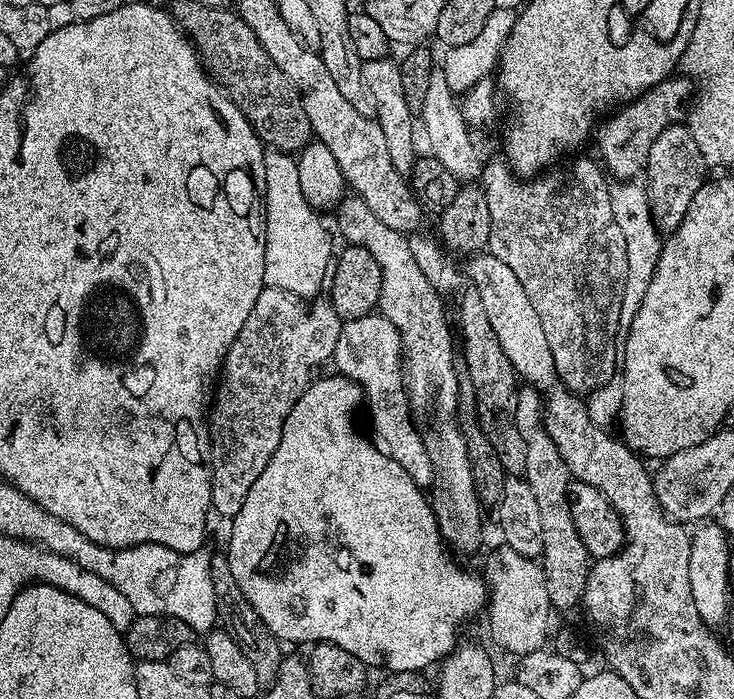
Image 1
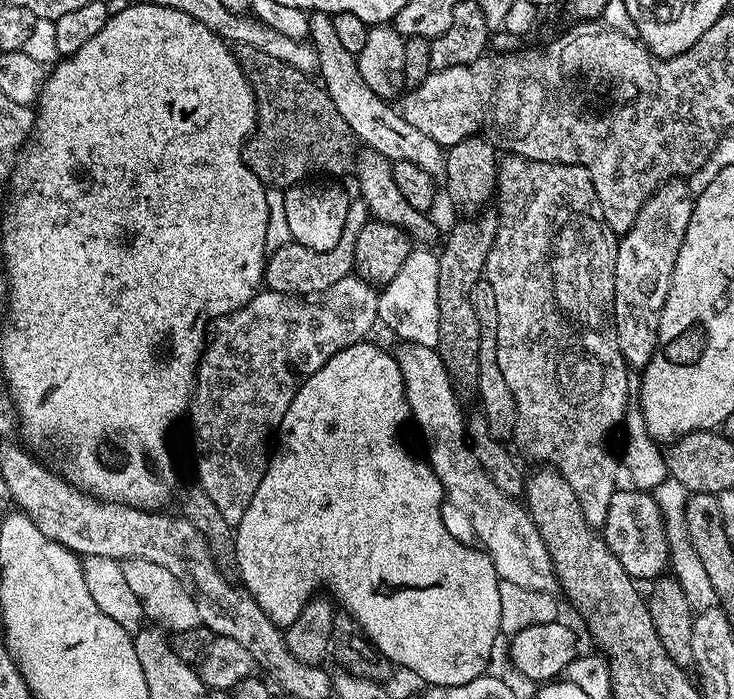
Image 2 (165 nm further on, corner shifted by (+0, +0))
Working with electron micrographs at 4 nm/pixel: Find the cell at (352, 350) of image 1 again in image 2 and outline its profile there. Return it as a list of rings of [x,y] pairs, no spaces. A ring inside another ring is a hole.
[[[404,344],[401,349],[395,357],[404,379],[408,411],[411,419],[416,419],[428,443],[426,459],[438,482],[442,482],[447,503],[452,503],[472,523],[480,539],[479,547],[492,559],[494,570],[501,580],[526,586],[526,590],[555,593],[558,581],[552,570],[546,542],[542,542],[542,534],[527,507],[519,499],[502,494],[502,490],[494,486],[494,478],[482,470],[482,462],[478,462],[466,435],[466,412],[460,409],[461,397],[452,384],[439,351],[417,344]]]

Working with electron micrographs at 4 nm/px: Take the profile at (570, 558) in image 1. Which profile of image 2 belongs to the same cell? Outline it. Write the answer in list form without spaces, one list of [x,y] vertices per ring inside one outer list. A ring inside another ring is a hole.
[[[505,155],[499,161],[498,171],[496,174],[496,191],[498,193],[498,204],[500,200],[500,208],[498,207],[498,234],[494,238],[494,246],[488,255],[488,261],[484,263],[484,276],[490,282],[490,286],[494,290],[494,306],[498,306],[498,338],[496,339],[496,353],[498,354],[498,370],[502,370],[502,378],[506,378],[506,386],[510,386],[510,394],[514,394],[514,402],[518,410],[518,422],[516,423],[516,435],[514,444],[517,444],[526,455],[532,460],[540,460],[541,465],[551,466],[560,472],[562,478],[566,480],[574,490],[574,498],[578,498],[578,506],[582,508],[582,514],[586,518],[586,522],[591,528],[597,530],[603,529],[606,522],[606,510],[610,510],[610,498],[618,491],[618,483],[616,484],[616,468],[618,472],[618,456],[612,453],[612,435],[617,435],[618,429],[623,425],[624,415],[630,403],[628,397],[628,372],[630,373],[630,365],[624,361],[624,356],[620,352],[618,346],[618,338],[616,337],[616,319],[614,318],[614,266],[616,265],[616,245],[618,243],[618,233],[610,230],[610,226],[606,222],[606,214],[602,210],[602,202],[598,202],[598,194],[594,194],[594,182],[590,182],[590,174],[582,166],[577,164],[551,164],[550,162],[534,162],[527,160],[521,156]]]

